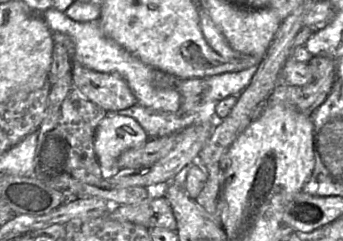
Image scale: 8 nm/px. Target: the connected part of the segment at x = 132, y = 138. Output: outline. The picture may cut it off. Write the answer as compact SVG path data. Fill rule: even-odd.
M107 115L99 123L94 140L94 148L103 177L112 177L120 169L117 165L119 156L127 149L138 147L149 140L142 126L132 117L125 115Z

